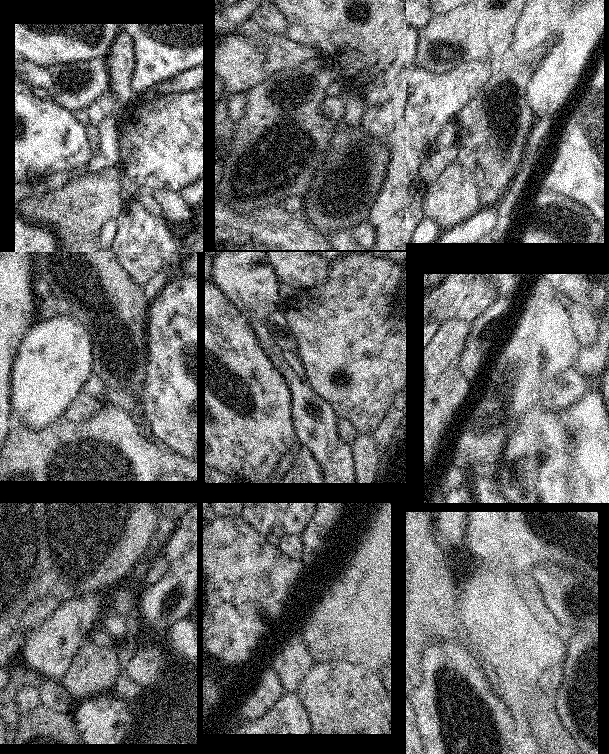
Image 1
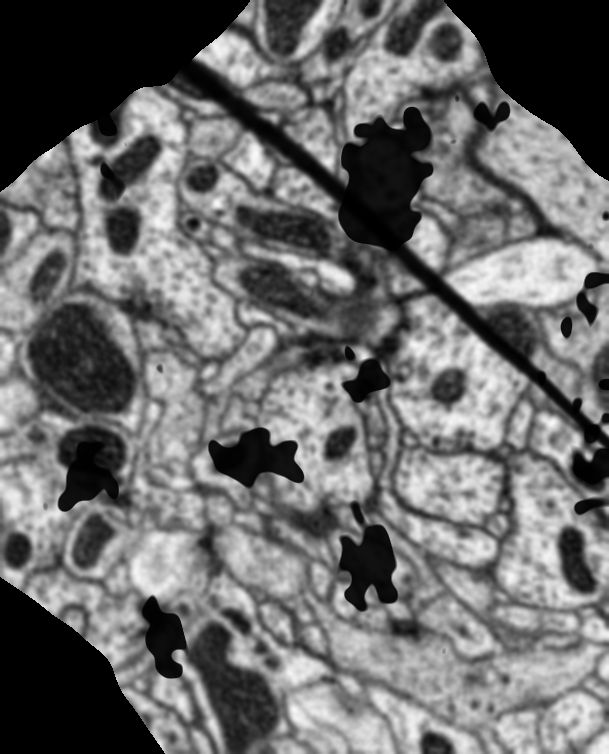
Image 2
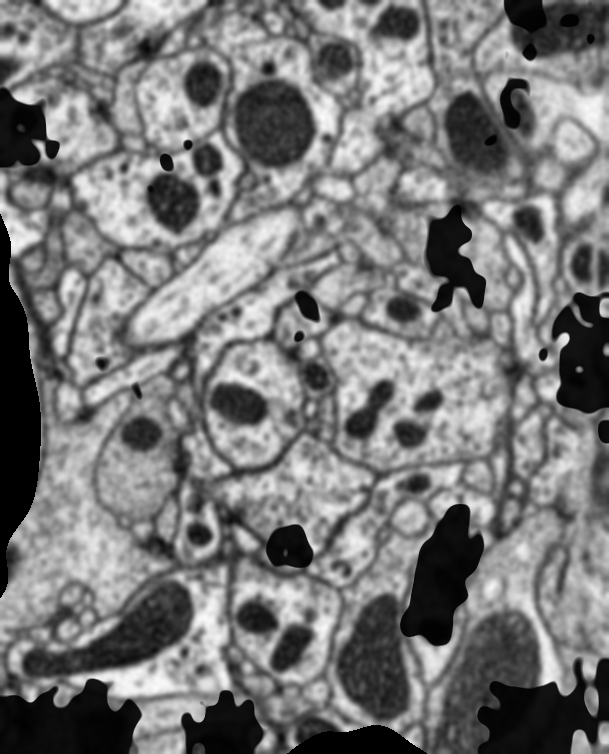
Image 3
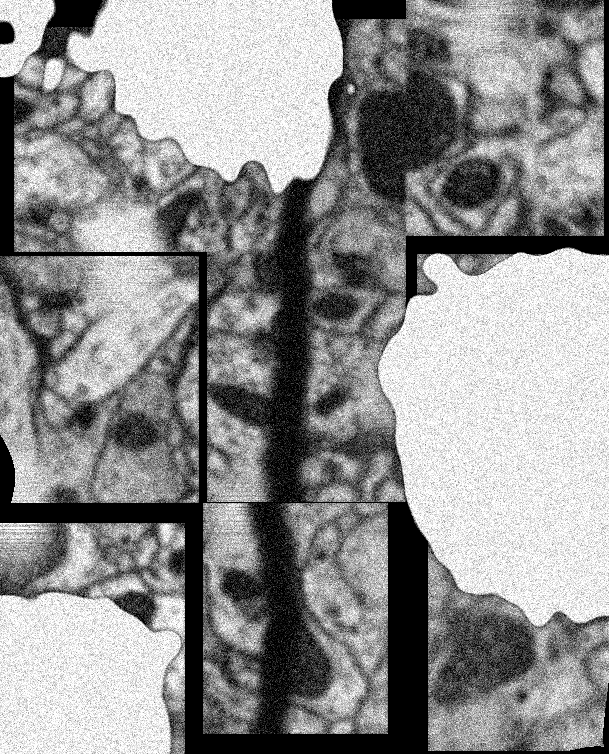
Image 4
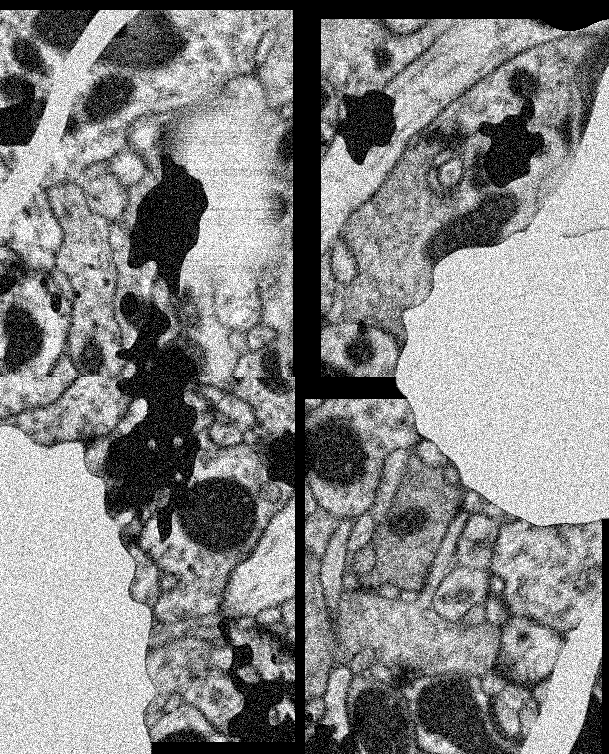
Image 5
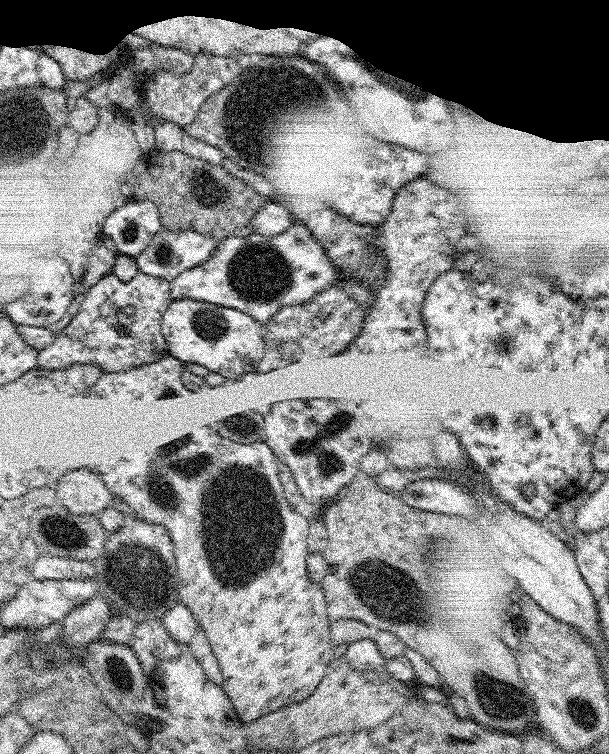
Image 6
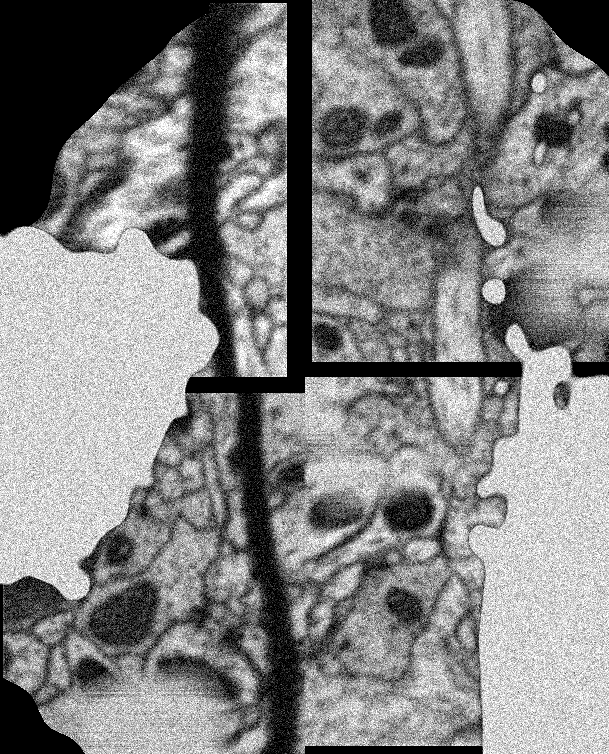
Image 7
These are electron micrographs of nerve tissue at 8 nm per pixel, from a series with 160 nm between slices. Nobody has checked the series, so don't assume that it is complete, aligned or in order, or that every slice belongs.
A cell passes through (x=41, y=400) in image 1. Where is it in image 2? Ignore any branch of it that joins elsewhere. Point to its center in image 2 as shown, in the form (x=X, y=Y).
(x=542, y=270)

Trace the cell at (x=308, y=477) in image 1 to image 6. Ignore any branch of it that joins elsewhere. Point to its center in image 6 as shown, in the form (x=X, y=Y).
(x=116, y=326)

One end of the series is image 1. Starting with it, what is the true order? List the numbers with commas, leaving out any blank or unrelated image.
1, 2, 4, 3, 7, 5, 6

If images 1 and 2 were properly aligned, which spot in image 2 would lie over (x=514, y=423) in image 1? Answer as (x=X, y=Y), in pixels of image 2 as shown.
(x=235, y=609)

